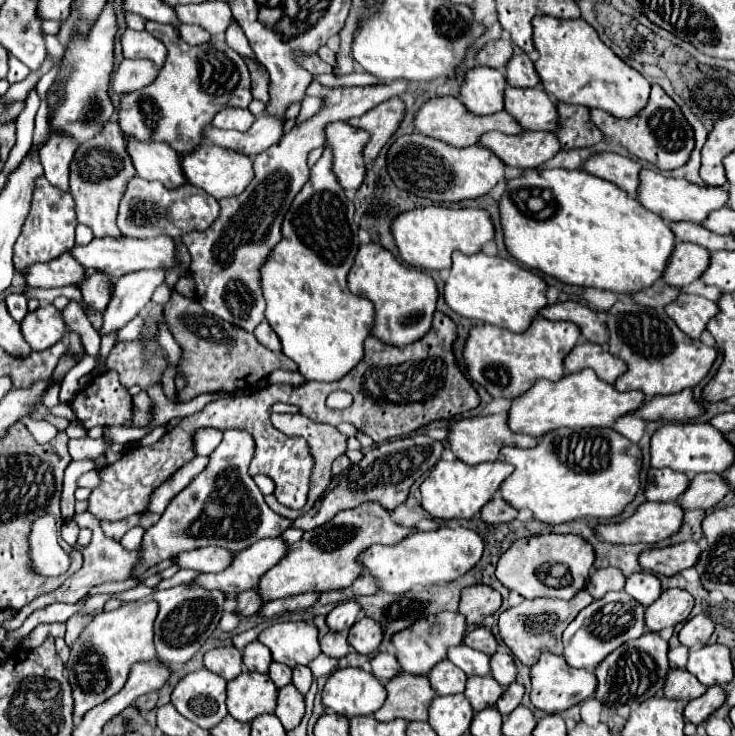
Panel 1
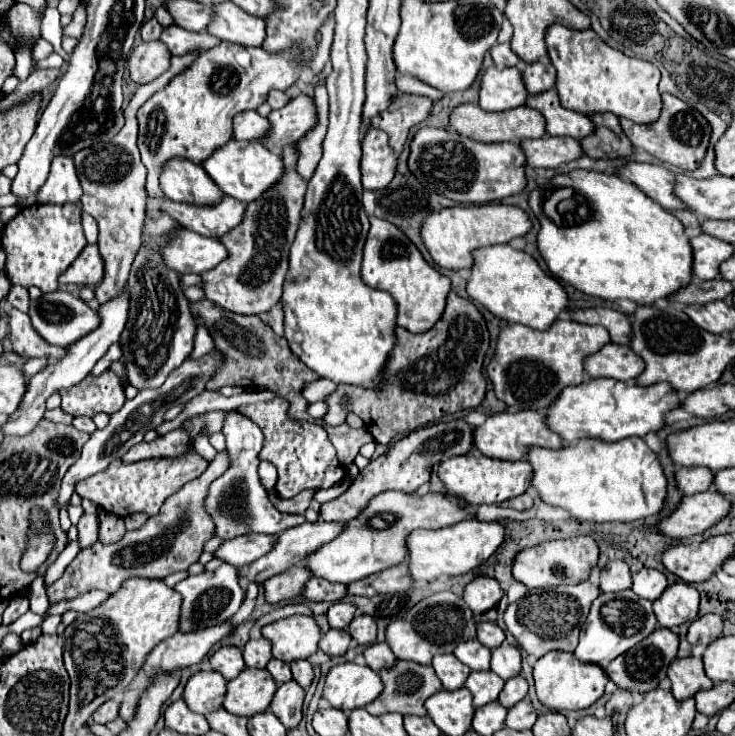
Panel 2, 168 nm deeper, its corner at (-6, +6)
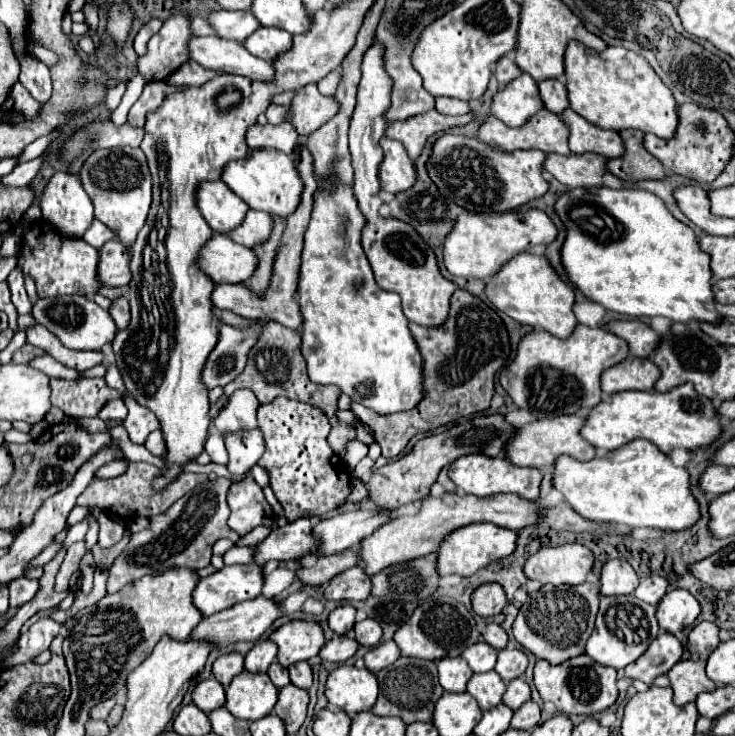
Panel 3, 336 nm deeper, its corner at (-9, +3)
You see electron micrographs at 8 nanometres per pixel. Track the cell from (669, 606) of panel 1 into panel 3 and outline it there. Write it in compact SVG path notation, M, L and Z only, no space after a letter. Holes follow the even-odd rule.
M672 588L670 592L666 592L656 610L660 628L672 634L692 626L698 614L700 614L698 600L688 590L682 588Z

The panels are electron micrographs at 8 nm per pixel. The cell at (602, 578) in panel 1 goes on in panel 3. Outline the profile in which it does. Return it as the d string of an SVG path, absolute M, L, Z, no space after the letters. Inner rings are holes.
M608 560L600 574L600 592L604 596L632 594L638 586L638 574L626 560Z

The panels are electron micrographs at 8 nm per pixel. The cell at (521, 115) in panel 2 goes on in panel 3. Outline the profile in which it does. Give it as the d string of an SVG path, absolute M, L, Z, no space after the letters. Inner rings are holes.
M542 108L538 114L534 114L534 118L530 118L530 122L526 122L526 126L520 128L508 128L506 124L502 124L498 118L488 116L480 128L478 128L478 140L482 140L484 144L490 144L492 148L498 150L530 150L530 148L538 148L542 152L556 152L556 154L570 154L568 148L568 128L564 126L564 122L560 120L558 114Z

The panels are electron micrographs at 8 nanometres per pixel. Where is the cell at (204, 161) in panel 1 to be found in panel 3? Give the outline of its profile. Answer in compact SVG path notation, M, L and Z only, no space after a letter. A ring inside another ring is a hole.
M256 150L242 160L226 164L226 170L222 172L222 182L254 210L288 216L300 204L302 180L294 168L292 158L288 154L278 154L278 150Z

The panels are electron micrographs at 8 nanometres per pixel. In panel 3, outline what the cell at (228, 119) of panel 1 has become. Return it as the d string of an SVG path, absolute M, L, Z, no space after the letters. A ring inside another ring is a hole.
M282 122L278 126L254 124L246 132L246 142L248 142L250 150L274 148L274 150L280 150L280 152L292 156L296 152L296 148L300 146L300 136L296 134L294 126L290 126L288 122Z

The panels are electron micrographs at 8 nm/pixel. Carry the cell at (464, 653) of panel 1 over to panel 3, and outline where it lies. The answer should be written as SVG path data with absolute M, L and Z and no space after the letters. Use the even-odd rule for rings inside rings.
M476 642L472 646L468 646L464 652L462 652L462 658L468 662L468 666L474 670L474 672L488 672L494 668L496 664L496 650L492 646L488 646L486 642Z

